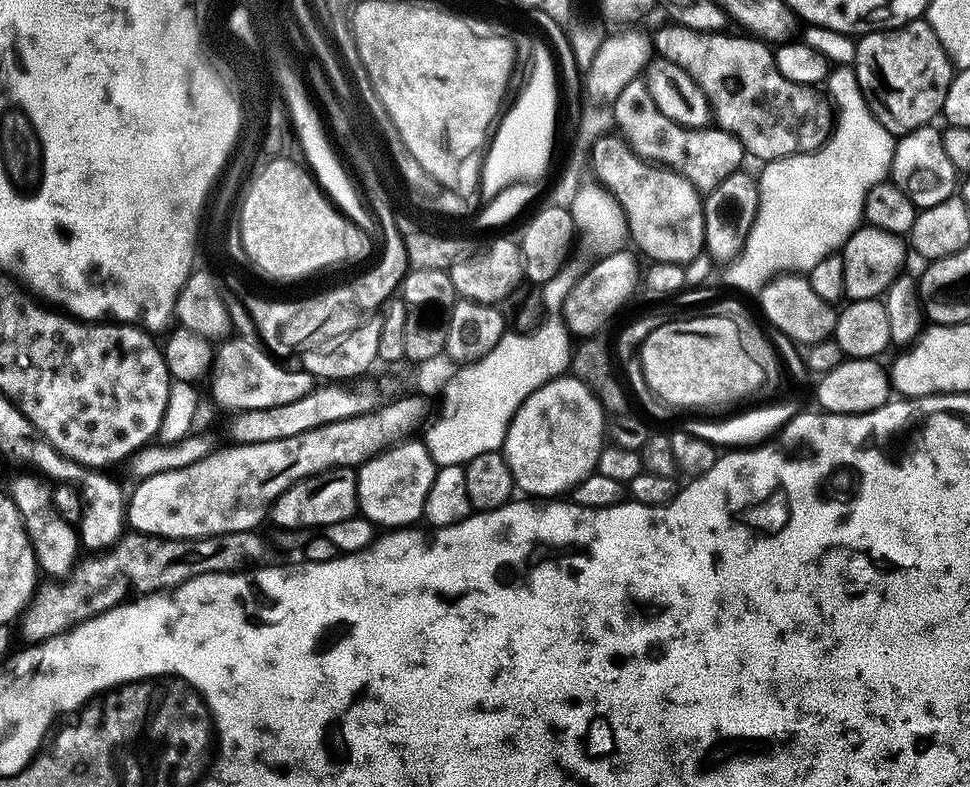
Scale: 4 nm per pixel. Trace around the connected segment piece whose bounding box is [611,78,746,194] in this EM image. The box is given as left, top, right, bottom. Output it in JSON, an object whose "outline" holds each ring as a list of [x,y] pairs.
{"outline":[[[643,79],[632,80],[611,104],[615,127],[628,147],[642,160],[671,168],[689,180],[697,192],[710,193],[718,182],[726,182],[730,174],[741,171],[743,164],[740,163],[746,160],[746,153],[738,138],[719,126],[684,128],[678,122],[670,122],[670,118],[666,118],[666,114],[654,106],[654,98],[650,98]]]}

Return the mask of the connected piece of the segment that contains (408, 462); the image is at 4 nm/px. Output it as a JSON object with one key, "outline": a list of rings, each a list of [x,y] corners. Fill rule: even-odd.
{"outline":[[[402,442],[394,448],[380,452],[373,460],[359,465],[356,477],[356,502],[359,515],[365,516],[373,524],[384,530],[395,530],[415,525],[424,515],[426,494],[436,477],[437,464],[430,458],[428,448],[422,442]]]}

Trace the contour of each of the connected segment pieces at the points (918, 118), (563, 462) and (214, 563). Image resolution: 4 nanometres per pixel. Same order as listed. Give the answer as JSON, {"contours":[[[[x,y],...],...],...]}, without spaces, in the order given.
{"contours":[[[[924,18],[881,32],[863,33],[856,40],[854,67],[865,98],[877,109],[885,108],[887,119],[900,130],[931,125],[932,119],[943,113],[954,75],[951,57]]],[[[565,374],[562,376],[557,376],[556,379],[552,380],[549,384],[544,384],[538,390],[534,390],[534,394],[530,394],[530,398],[526,398],[526,402],[522,402],[522,406],[514,414],[514,418],[508,427],[508,433],[504,439],[502,455],[508,459],[508,465],[512,471],[512,476],[516,480],[516,488],[519,489],[519,491],[524,491],[521,493],[527,494],[532,498],[556,498],[561,494],[567,493],[569,490],[575,488],[576,485],[582,483],[587,476],[593,475],[593,473],[596,472],[596,463],[600,457],[600,449],[605,447],[605,444],[606,413],[604,408],[600,405],[600,399],[598,399],[594,393],[591,392],[591,390],[589,390],[583,382],[581,382],[581,380],[577,380],[576,377],[571,374]]],[[[255,531],[198,536],[194,540],[128,535],[121,535],[111,548],[89,555],[92,556],[89,560],[81,559],[63,579],[52,578],[47,581],[49,584],[41,583],[37,587],[18,620],[20,636],[25,645],[49,640],[75,624],[110,610],[115,604],[125,603],[133,594],[171,590],[198,574],[239,572],[255,565],[260,556],[260,540]]]]}

